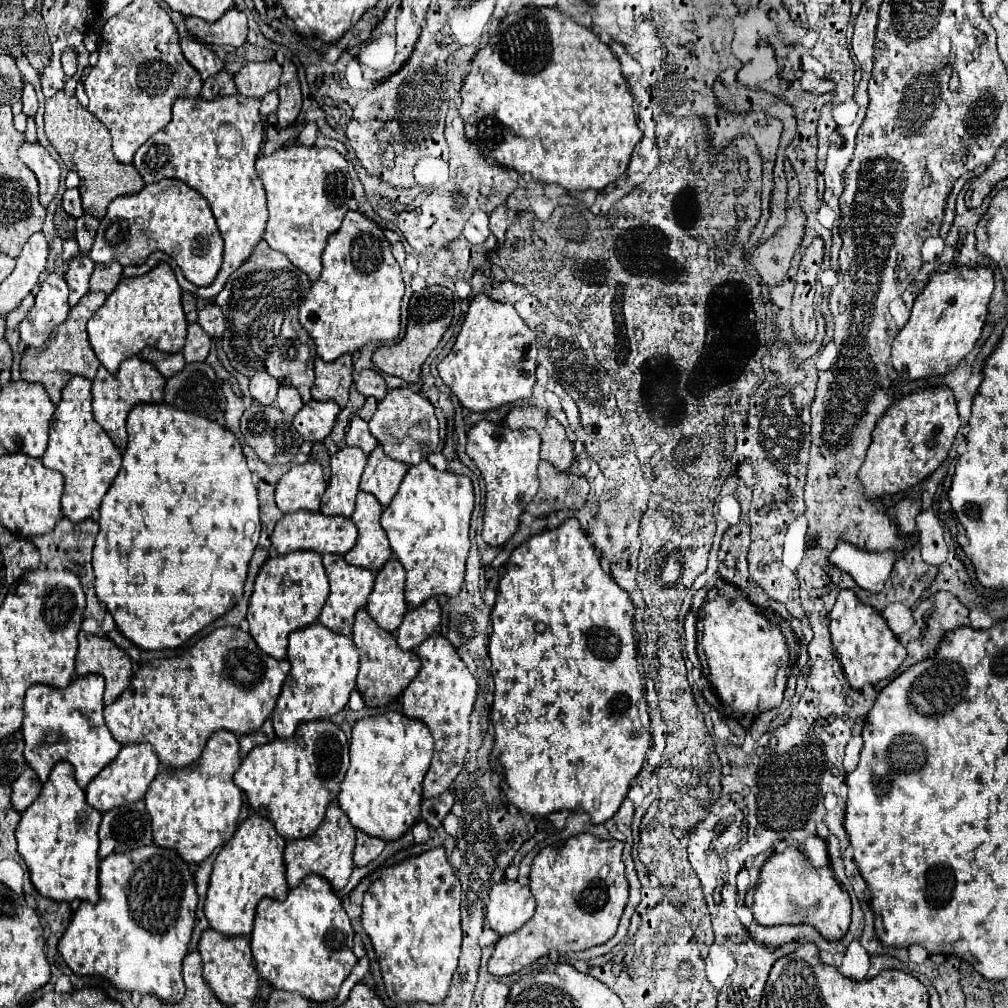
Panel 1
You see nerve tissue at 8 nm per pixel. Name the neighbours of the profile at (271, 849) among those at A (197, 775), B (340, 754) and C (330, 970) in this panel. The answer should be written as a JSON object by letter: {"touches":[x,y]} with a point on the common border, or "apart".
{"A":{"touches":[232,834]},"B":{"touches":[272,822]},"C":{"touches":[258,903]}}

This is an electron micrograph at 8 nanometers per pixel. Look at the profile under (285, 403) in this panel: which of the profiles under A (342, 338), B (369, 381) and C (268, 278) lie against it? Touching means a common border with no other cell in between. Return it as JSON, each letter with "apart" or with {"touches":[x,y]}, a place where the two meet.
{"A":"apart","B":"apart","C":{"touches":[296,390]}}

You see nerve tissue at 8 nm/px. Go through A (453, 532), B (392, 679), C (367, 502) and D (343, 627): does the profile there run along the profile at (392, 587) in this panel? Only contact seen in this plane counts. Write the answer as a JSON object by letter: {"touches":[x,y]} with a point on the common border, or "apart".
{"A":{"touches":[405,579]},"B":{"touches":[377,622]},"C":{"touches":[383,564]},"D":{"touches":[372,590]}}

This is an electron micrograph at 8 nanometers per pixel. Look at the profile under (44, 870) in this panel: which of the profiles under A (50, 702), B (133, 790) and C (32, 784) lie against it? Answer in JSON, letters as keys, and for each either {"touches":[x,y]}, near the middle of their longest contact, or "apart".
{"A":{"touches":[73,772]},"B":{"touches":[91,804]},"C":{"touches":[34,799]}}

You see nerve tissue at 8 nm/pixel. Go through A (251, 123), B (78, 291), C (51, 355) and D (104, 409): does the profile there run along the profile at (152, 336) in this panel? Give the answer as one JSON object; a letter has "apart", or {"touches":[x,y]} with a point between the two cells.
{"A":{"touches":[177,281]},"B":"apart","C":{"touches":[87,333]},"D":{"touches":[119,366]}}

